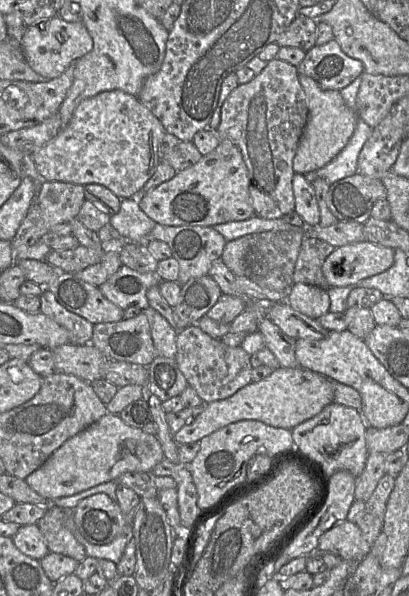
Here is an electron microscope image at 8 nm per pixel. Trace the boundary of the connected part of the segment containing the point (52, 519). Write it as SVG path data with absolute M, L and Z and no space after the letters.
M49 504L44 517L37 525L45 538L49 552L62 554L81 562L87 555L84 547L65 526L66 510L71 509Z

